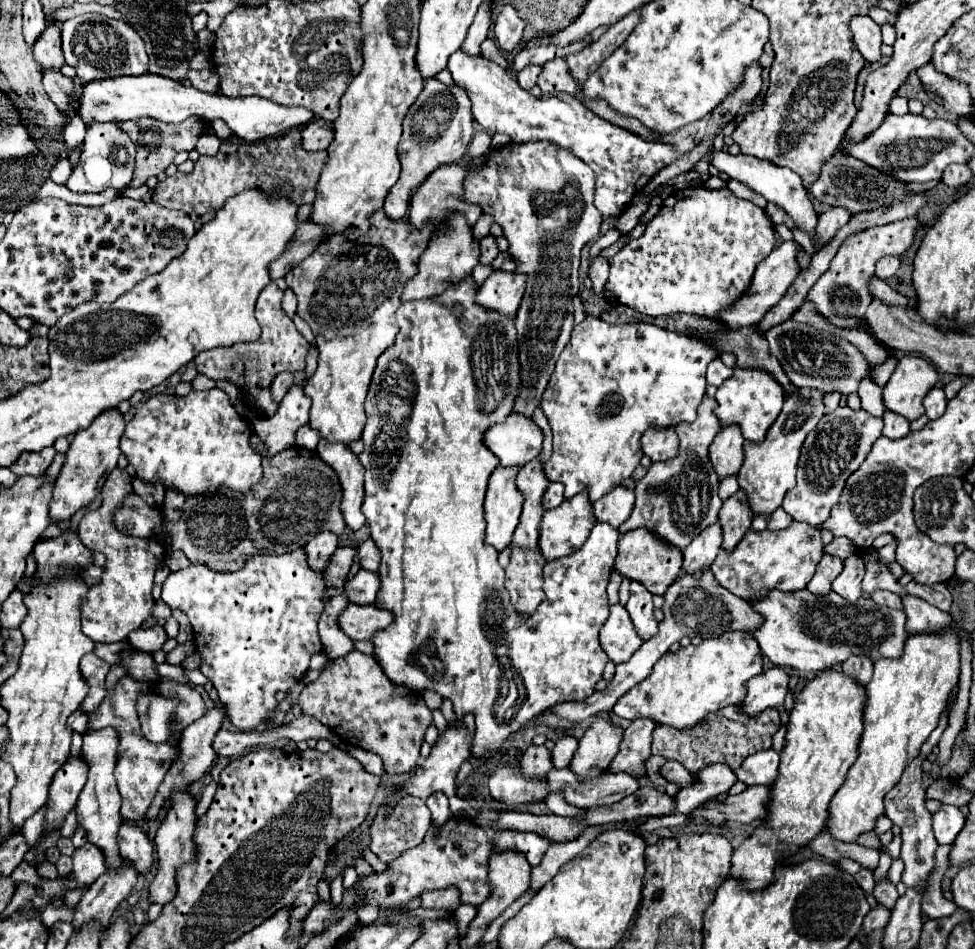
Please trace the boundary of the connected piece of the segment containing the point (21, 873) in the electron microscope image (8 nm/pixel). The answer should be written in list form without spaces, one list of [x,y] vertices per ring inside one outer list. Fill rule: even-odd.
[[[25,861],[14,870],[11,874],[11,878],[17,883],[27,882],[33,887],[39,887],[41,883],[37,870],[28,865]]]

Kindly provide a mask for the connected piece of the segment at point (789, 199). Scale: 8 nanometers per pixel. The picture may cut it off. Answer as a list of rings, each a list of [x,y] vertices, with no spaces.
[[[710,150],[708,156],[712,156],[712,164],[720,172],[726,172],[730,178],[740,180],[742,184],[750,186],[754,192],[762,194],[768,202],[774,202],[776,206],[784,208],[786,214],[796,222],[796,226],[800,230],[804,230],[810,238],[814,238],[814,226],[816,226],[818,216],[814,212],[812,202],[808,200],[808,190],[800,184],[800,176],[796,176],[796,172],[792,172],[788,168],[776,168],[774,164],[768,164],[766,160],[756,160],[754,156],[744,156],[744,154],[730,156],[728,152],[714,152],[714,150]]]

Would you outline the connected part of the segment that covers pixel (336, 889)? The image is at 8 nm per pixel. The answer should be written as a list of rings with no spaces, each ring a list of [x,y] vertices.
[[[338,874],[330,886],[331,888],[330,900],[334,907],[338,906],[342,901],[342,895],[344,892],[342,882],[343,882],[343,875]]]

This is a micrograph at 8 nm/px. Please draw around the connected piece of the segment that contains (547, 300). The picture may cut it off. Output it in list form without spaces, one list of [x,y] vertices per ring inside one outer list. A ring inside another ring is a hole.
[[[510,142],[502,148],[494,148],[484,166],[470,172],[464,182],[462,200],[468,204],[478,204],[484,214],[490,214],[496,224],[500,224],[504,238],[508,240],[508,254],[516,262],[514,272],[526,274],[526,292],[522,296],[514,326],[518,332],[518,358],[520,358],[520,394],[514,402],[512,412],[532,418],[536,406],[542,400],[544,388],[552,376],[554,362],[566,348],[570,340],[570,332],[574,326],[574,308],[572,298],[578,294],[578,266],[580,266],[580,250],[582,246],[598,238],[602,214],[594,206],[594,170],[580,162],[580,158],[572,156],[568,150],[552,144],[552,142]]]

